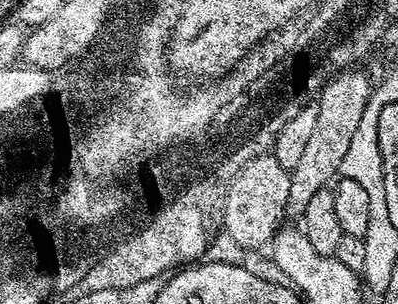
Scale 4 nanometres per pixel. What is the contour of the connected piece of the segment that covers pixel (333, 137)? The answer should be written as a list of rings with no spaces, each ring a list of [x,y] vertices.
[[[359,69],[344,72],[340,77],[336,77],[326,91],[316,119],[315,131],[308,137],[299,164],[295,165],[290,174],[288,202],[284,211],[288,219],[299,220],[312,201],[313,194],[329,186],[337,178],[340,162],[344,161],[344,156],[348,153],[349,142],[352,141],[352,134],[356,133],[371,90],[372,82],[370,83],[364,71]]]

